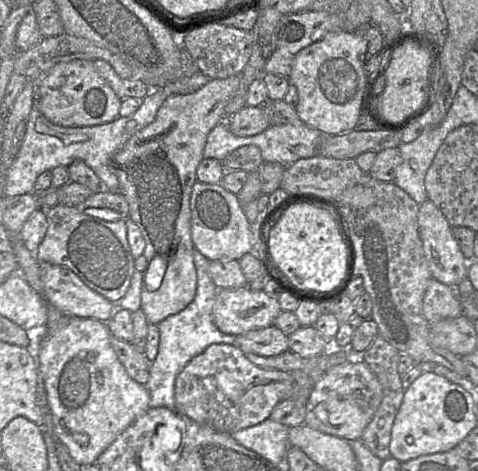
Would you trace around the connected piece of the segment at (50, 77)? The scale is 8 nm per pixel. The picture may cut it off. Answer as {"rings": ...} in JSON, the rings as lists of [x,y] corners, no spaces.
{"rings":[[[75,59],[53,66],[37,82],[39,110],[53,124],[87,127],[109,123],[119,115],[121,99],[94,68],[93,61]]]}

